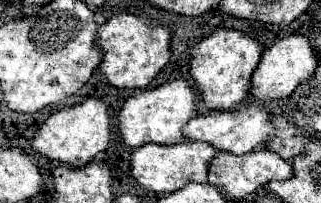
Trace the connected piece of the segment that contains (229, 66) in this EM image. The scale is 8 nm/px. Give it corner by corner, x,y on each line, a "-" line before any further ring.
219,29
193,47
189,73
195,79
201,99
209,111
233,111
247,97
251,73
259,65
261,53
263,47
257,39
233,29

